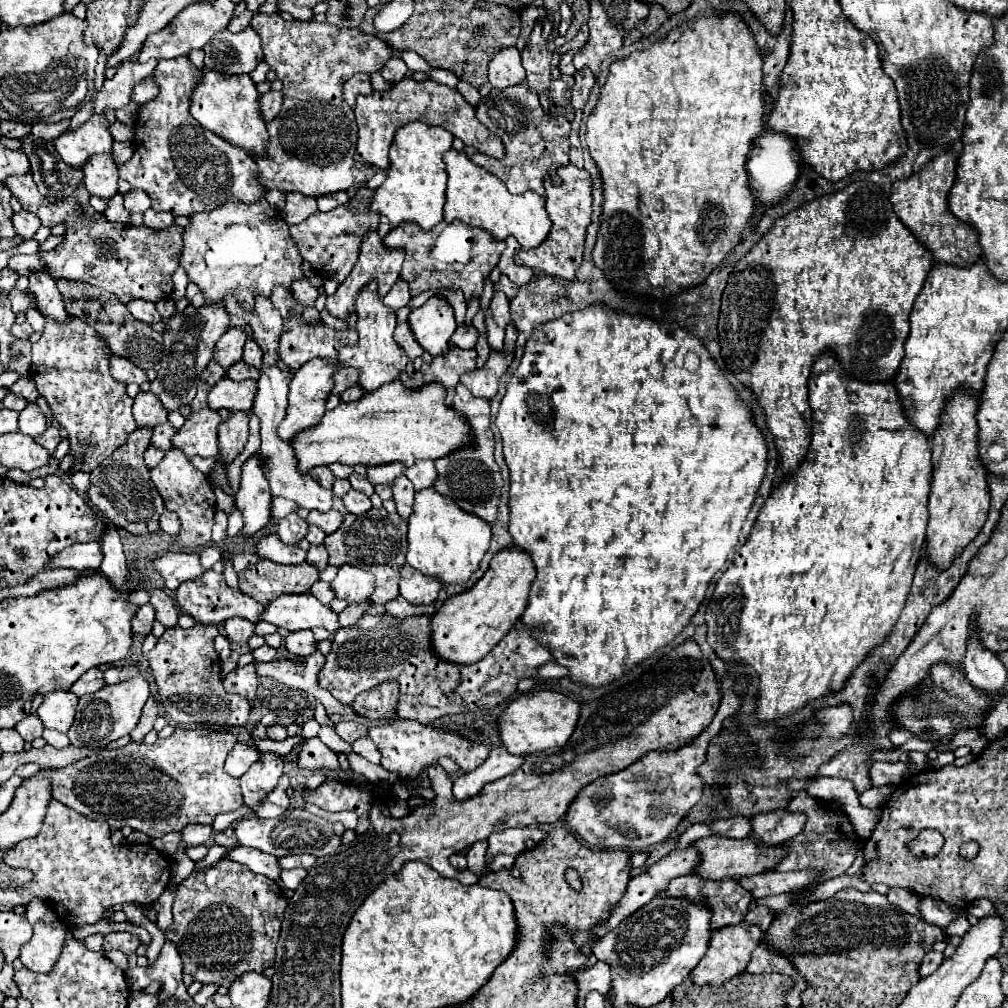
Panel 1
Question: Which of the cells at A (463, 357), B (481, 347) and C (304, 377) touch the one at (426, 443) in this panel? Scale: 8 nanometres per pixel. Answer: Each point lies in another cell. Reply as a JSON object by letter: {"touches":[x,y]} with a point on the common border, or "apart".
{"A":{"touches":[428,385]},"B":"apart","C":{"touches":[309,427]}}

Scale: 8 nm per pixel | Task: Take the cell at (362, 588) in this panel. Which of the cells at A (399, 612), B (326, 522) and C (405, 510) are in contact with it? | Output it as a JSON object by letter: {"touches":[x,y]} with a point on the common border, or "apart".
{"A":"apart","B":"apart","C":"apart"}

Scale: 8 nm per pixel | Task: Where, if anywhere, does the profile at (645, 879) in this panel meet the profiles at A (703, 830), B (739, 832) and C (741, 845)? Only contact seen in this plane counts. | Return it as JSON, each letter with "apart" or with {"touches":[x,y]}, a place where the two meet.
{"A":{"touches":[684,847]},"B":"apart","C":{"touches":[698,857]}}

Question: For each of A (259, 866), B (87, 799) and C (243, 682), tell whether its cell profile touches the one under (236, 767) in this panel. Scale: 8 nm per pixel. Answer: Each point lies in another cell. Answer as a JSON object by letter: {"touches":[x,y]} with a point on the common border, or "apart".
{"A":"apart","B":{"touches":[224,763]},"C":"apart"}

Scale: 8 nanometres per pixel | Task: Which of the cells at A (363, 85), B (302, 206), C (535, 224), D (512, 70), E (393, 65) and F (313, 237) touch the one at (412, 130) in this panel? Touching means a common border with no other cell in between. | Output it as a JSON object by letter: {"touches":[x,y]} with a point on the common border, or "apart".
{"A":"apart","B":"apart","C":{"touches":[447,181]},"D":"apart","E":"apart","F":{"touches":[370,204]}}

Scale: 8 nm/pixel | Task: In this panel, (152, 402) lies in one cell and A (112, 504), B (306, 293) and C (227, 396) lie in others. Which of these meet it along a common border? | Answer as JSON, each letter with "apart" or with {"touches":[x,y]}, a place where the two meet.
{"A":{"touches":[144,427]},"B":"apart","C":"apart"}

